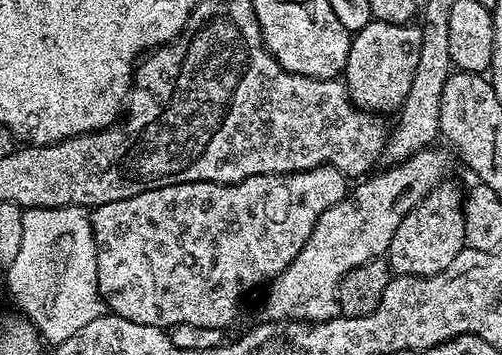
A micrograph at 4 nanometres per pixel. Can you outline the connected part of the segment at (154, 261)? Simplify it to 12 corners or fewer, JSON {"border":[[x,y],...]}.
{"border":[[331,165],[90,210],[116,317],[230,330],[305,247]]}

